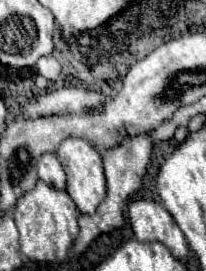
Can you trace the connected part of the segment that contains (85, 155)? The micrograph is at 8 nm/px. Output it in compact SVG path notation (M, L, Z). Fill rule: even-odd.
M66 138L56 150L67 176L66 191L82 212L92 214L106 196L102 156L84 138Z

